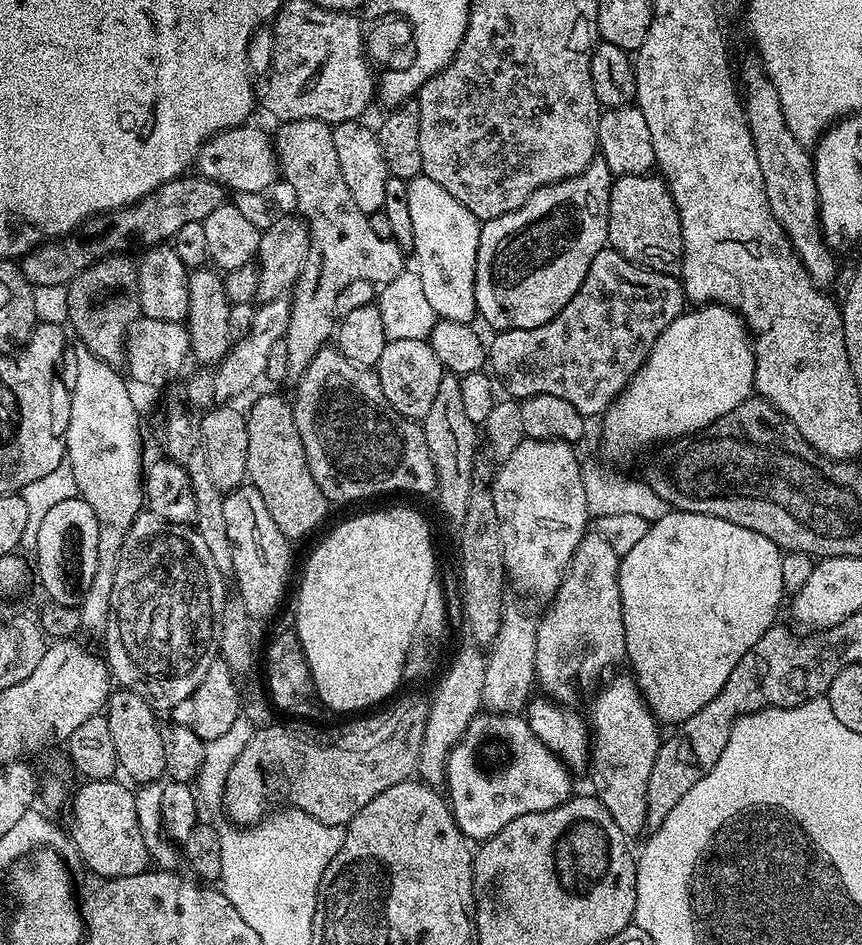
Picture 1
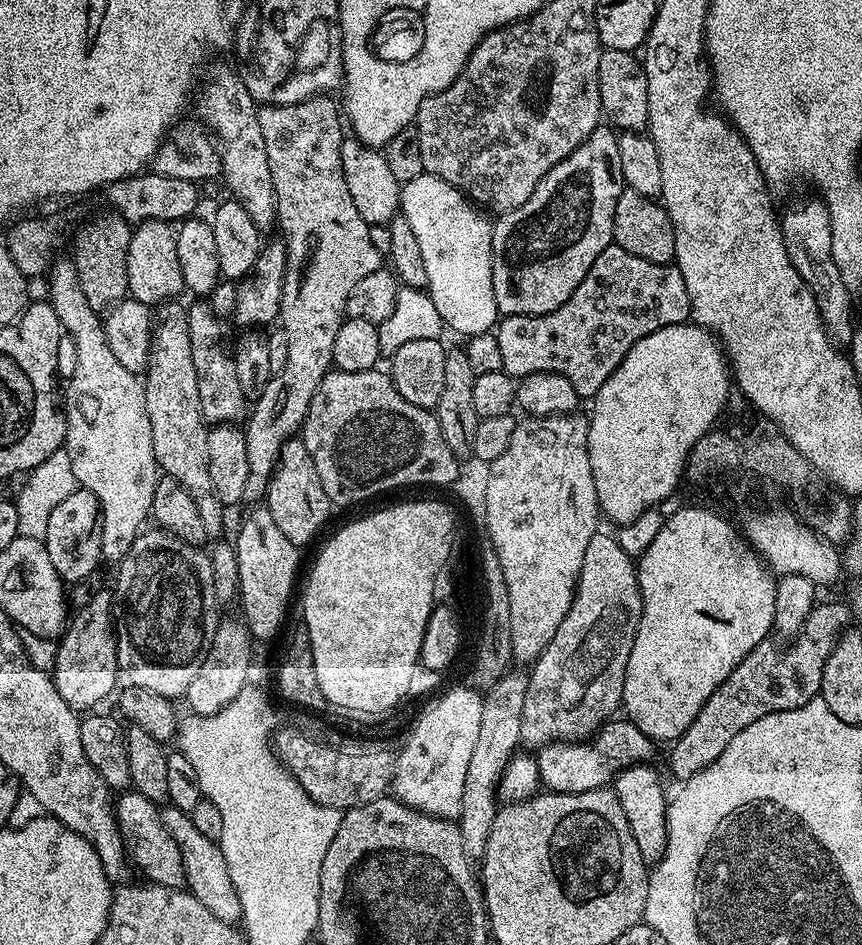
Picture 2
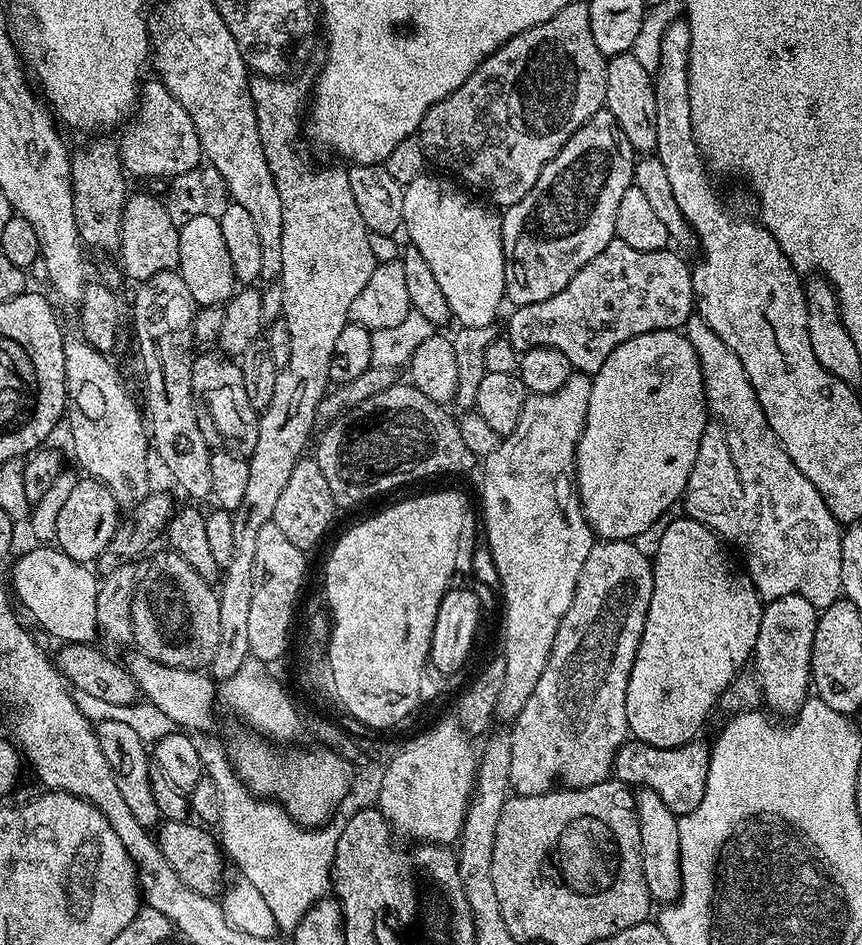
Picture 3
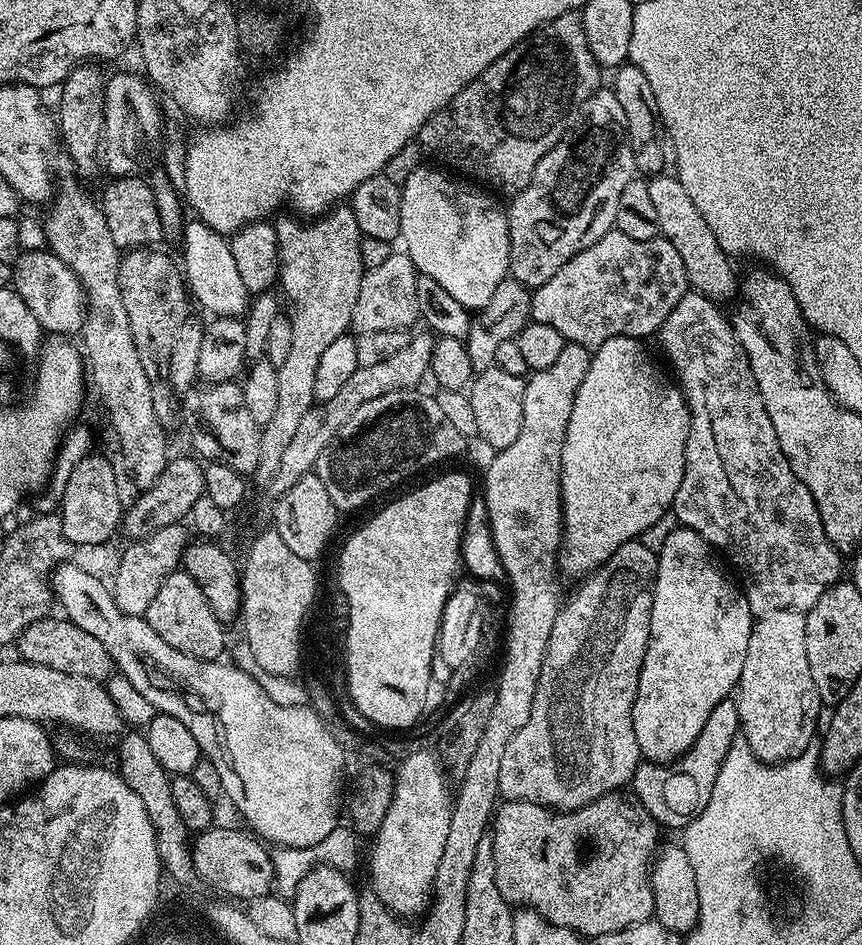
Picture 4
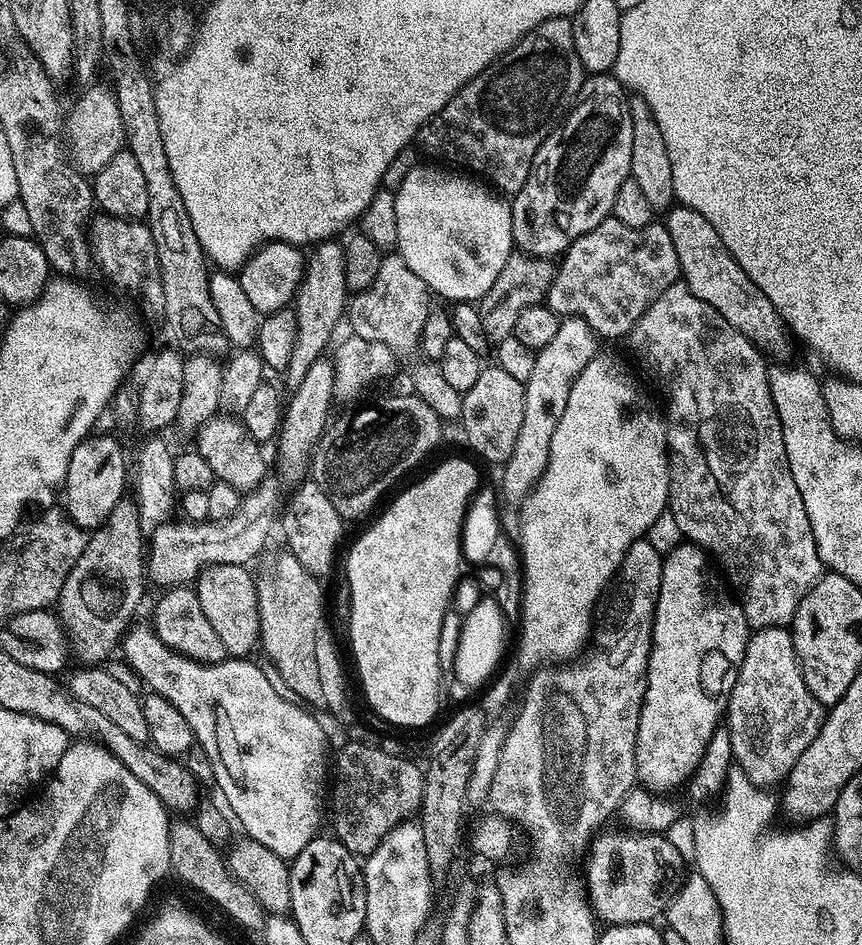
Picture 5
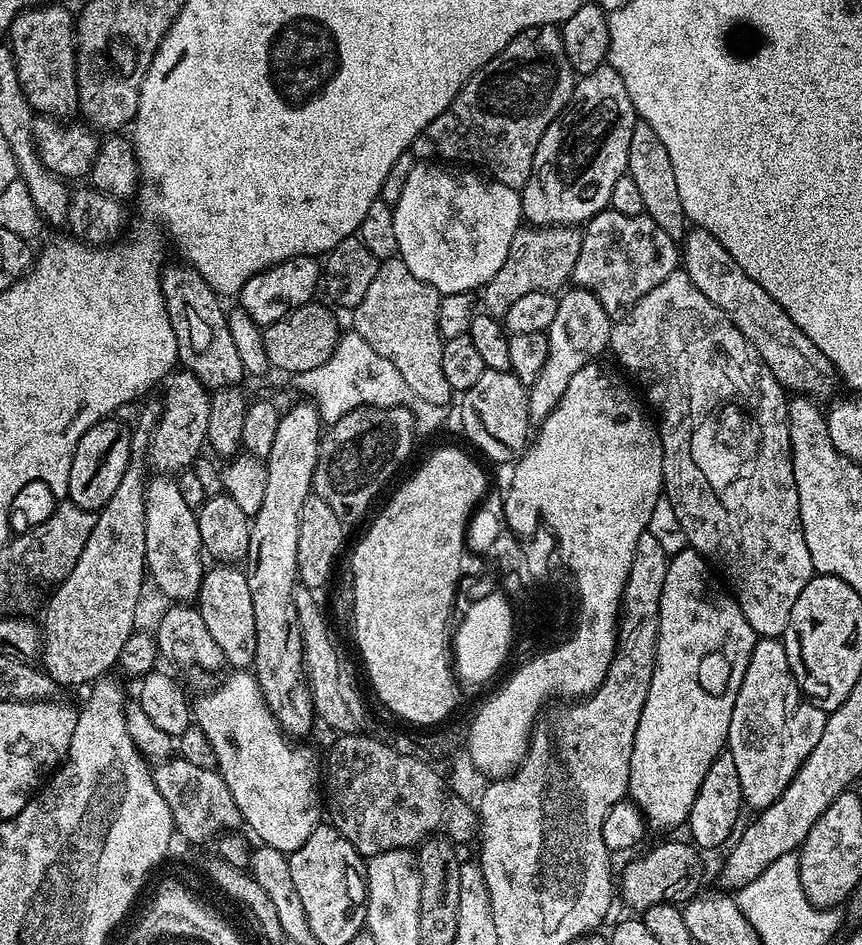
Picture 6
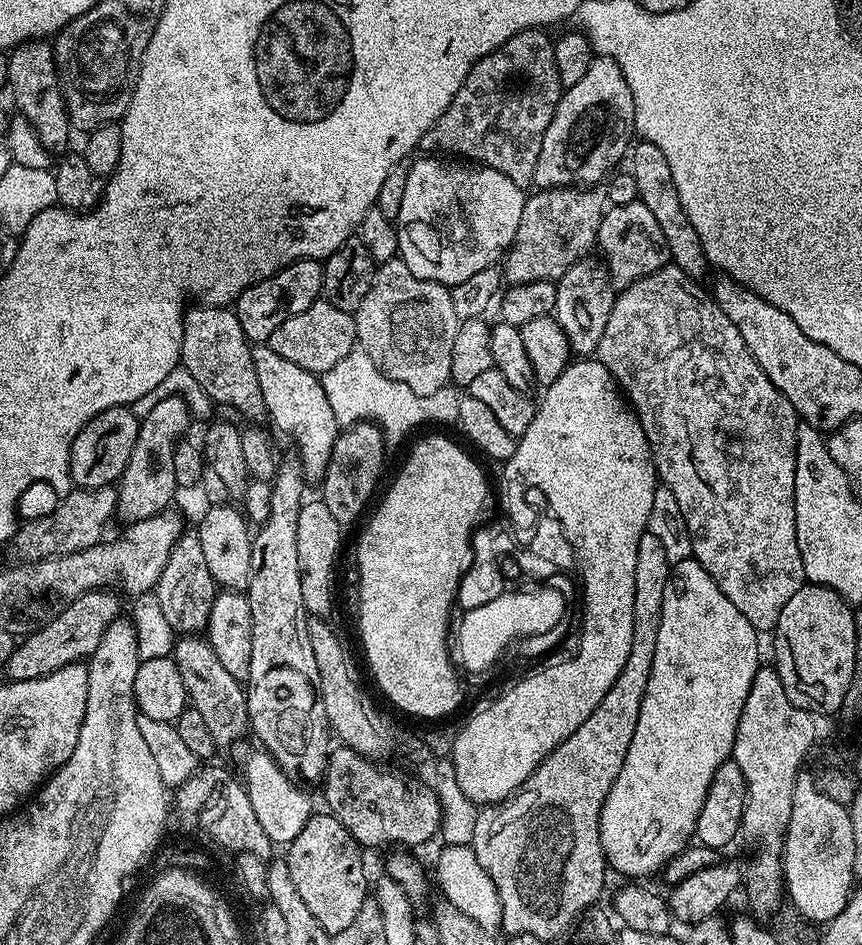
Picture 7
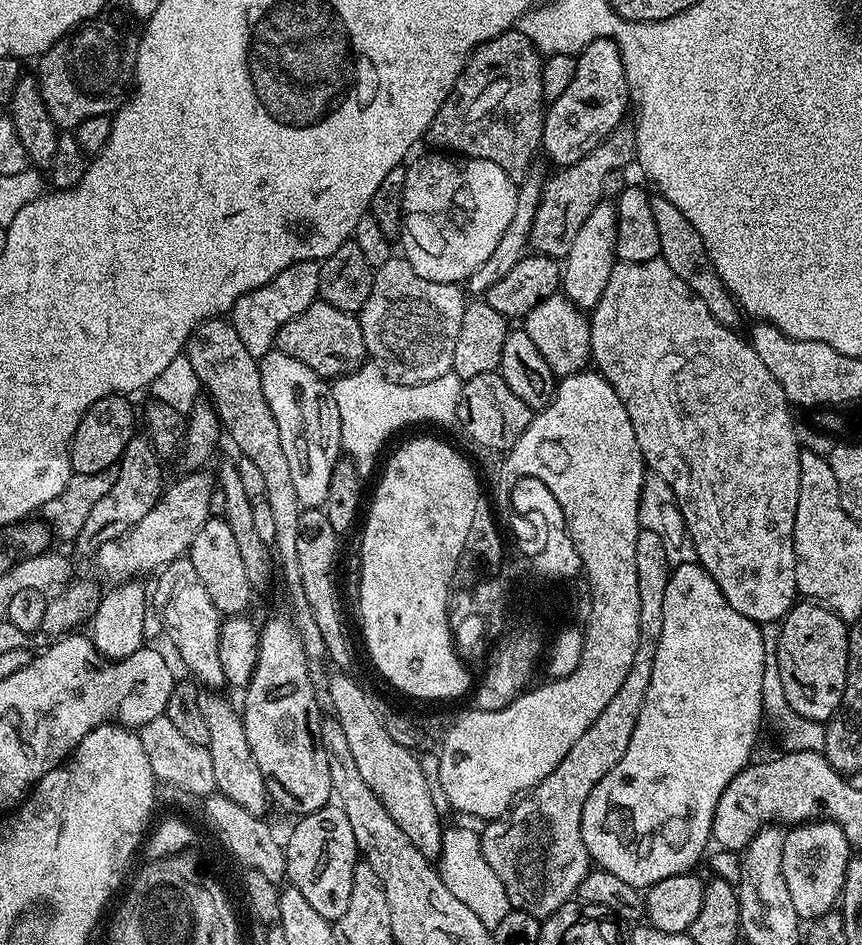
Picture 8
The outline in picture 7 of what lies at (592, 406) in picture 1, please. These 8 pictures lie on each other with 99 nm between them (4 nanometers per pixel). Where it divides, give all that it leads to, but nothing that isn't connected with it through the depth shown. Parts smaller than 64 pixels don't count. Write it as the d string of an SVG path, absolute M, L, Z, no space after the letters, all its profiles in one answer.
M639 199L626 202L626 206L611 206L605 211L598 226L595 247L598 252L600 248L602 263L608 269L612 283L617 289L627 288L638 278L646 278L669 267L670 264L662 229L658 227L654 214L650 214L650 206L646 206Z

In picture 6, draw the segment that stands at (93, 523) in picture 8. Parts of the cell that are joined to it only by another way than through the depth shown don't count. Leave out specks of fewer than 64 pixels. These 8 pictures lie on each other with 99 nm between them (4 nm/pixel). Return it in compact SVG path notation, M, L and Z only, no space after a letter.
M187 370L173 371L166 381L166 387L168 389L165 390L164 396L162 395L164 409L149 443L148 463L157 473L176 474L195 464L197 457L205 451L210 426L210 390L193 372Z

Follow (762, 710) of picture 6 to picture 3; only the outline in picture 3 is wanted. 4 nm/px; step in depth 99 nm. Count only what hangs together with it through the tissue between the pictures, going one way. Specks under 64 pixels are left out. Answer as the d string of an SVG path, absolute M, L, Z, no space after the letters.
M786 594L786 598L764 604L762 626L758 626L758 642L754 653L754 675L760 684L760 694L766 708L768 704L767 711L777 717L795 716L804 701L809 699L817 615L818 609L798 594Z

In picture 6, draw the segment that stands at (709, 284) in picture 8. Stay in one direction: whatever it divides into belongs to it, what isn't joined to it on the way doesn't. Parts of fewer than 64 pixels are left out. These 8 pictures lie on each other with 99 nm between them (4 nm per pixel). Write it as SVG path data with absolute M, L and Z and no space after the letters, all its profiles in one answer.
M637 122L634 134L630 134L630 154L628 155L628 171L630 178L638 186L642 194L644 215L649 216L670 238L677 242L683 241L686 235L686 221L682 210L682 198L678 194L678 182L674 178L674 165L670 162L670 154L666 154L666 146L662 146L658 134L649 124Z

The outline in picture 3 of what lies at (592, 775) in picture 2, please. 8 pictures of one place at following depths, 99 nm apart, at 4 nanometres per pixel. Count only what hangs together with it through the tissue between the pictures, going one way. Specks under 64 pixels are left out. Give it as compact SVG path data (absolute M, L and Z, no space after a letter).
M635 738L625 740L624 745L618 750L614 761L615 779L633 789L649 788L670 806L672 813L677 818L693 812L702 800L702 794L706 790L706 774L710 766L712 749L706 743L693 742L683 744L677 748L659 748L650 746L646 742Z

